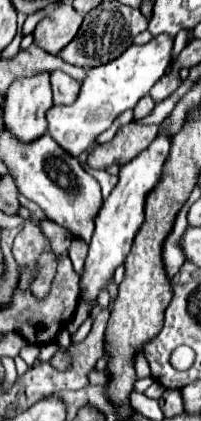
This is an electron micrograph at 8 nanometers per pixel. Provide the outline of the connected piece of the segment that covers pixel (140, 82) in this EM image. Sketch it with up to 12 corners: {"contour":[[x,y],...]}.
{"contour":[[173,37],[131,45],[87,71],[49,135],[73,157],[149,93]]}

